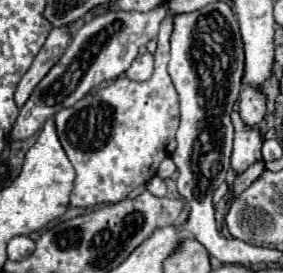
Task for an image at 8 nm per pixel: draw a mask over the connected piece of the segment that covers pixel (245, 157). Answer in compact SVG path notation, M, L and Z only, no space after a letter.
M239 112L231 114L231 122L235 126L235 142L233 142L233 156L231 156L231 168L239 176L243 174L253 162L261 160L261 144L263 134L259 128L247 126Z

